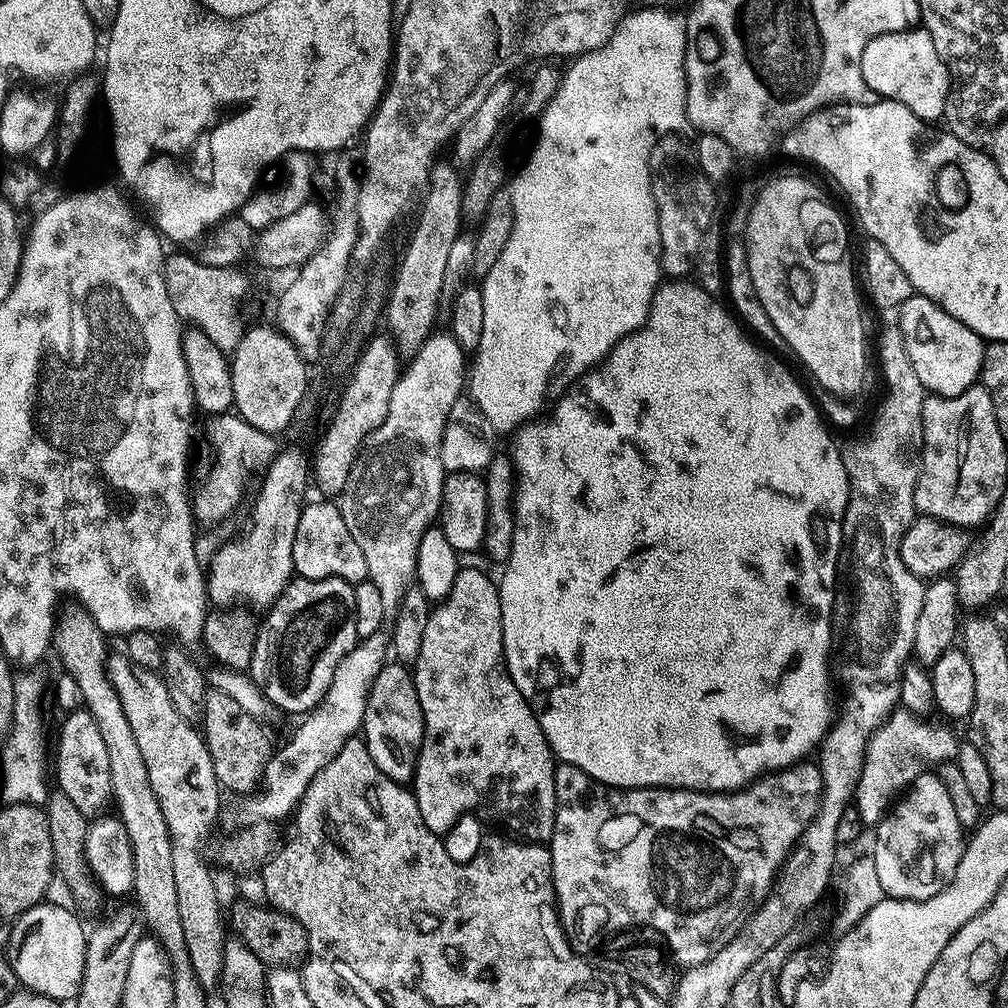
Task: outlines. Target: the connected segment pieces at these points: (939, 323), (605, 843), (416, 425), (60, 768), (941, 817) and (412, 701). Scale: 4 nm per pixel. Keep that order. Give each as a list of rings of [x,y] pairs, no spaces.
[[[914,294],[898,309],[898,327],[906,338],[906,354],[914,362],[918,382],[931,395],[957,396],[979,381],[985,341],[958,318],[946,314],[930,298]]]
[[[797,762],[791,768],[769,772],[759,780],[752,781],[748,787],[738,788],[734,792],[691,792],[689,788],[611,788],[590,778],[585,772],[578,770],[578,766],[557,763],[554,774],[556,821],[550,841],[552,885],[555,887],[557,911],[561,923],[576,945],[577,951],[582,954],[587,953],[587,944],[594,943],[597,938],[632,926],[649,924],[652,929],[658,930],[664,936],[667,949],[679,965],[691,966],[708,960],[724,942],[733,939],[738,931],[737,926],[747,920],[754,909],[768,897],[776,873],[780,871],[780,865],[788,859],[789,852],[796,847],[796,841],[800,839],[809,822],[816,817],[824,787],[819,763],[808,763]]]
[[[433,334],[418,349],[415,356],[407,361],[401,371],[394,390],[390,394],[390,410],[386,410],[386,418],[378,430],[374,430],[364,441],[359,456],[350,470],[350,478],[344,491],[338,497],[340,513],[346,526],[353,536],[354,542],[362,549],[366,558],[368,579],[378,586],[382,597],[385,617],[396,615],[405,592],[409,591],[410,583],[416,575],[416,559],[419,543],[423,534],[433,527],[440,515],[440,499],[444,485],[445,471],[442,466],[442,434],[446,426],[446,418],[453,415],[452,407],[460,396],[460,388],[466,384],[466,364],[464,368],[465,349],[458,346],[452,335]]]
[[[77,710],[75,712],[67,713],[63,717],[64,725],[60,728],[60,737],[56,740],[56,780],[58,783],[59,791],[62,791],[66,794],[66,798],[70,798],[70,802],[74,802],[74,806],[78,806],[78,810],[82,815],[87,816],[89,818],[100,818],[105,815],[109,811],[110,805],[113,803],[112,799],[112,783],[110,782],[110,757],[106,755],[106,746],[102,743],[102,734],[98,734],[98,726],[94,722],[94,718],[90,715],[90,713]]]
[[[929,770],[914,778],[914,782],[895,801],[894,807],[875,825],[876,851],[871,857],[877,864],[878,880],[885,897],[894,900],[925,900],[938,890],[942,890],[956,876],[958,862],[964,853],[966,843],[965,829],[960,827],[958,814],[954,814],[954,802],[950,802],[950,793],[937,778],[935,771]]]
[[[385,662],[368,691],[362,739],[374,766],[394,782],[408,786],[416,774],[416,759],[424,737],[424,715],[412,672],[403,663]]]

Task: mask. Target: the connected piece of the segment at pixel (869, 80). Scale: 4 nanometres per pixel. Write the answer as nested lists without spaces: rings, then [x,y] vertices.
[[[922,26],[908,29],[906,32],[887,32],[870,42],[866,42],[866,50],[862,50],[862,78],[866,78],[866,86],[874,90],[877,97],[894,102],[902,102],[919,120],[936,122],[943,117],[946,98],[952,87],[948,77],[948,67],[942,62],[938,50],[934,50],[934,38]]]

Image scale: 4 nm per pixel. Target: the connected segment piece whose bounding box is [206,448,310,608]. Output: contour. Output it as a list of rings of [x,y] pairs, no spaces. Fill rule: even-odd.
[[[294,448],[281,449],[264,472],[266,474],[252,512],[252,524],[248,528],[246,542],[240,546],[245,556],[227,556],[226,551],[220,550],[212,557],[208,567],[206,587],[208,599],[213,605],[231,605],[230,602],[238,596],[266,608],[293,579],[294,537],[301,510],[308,498],[306,490],[308,484],[310,488],[310,462]]]

